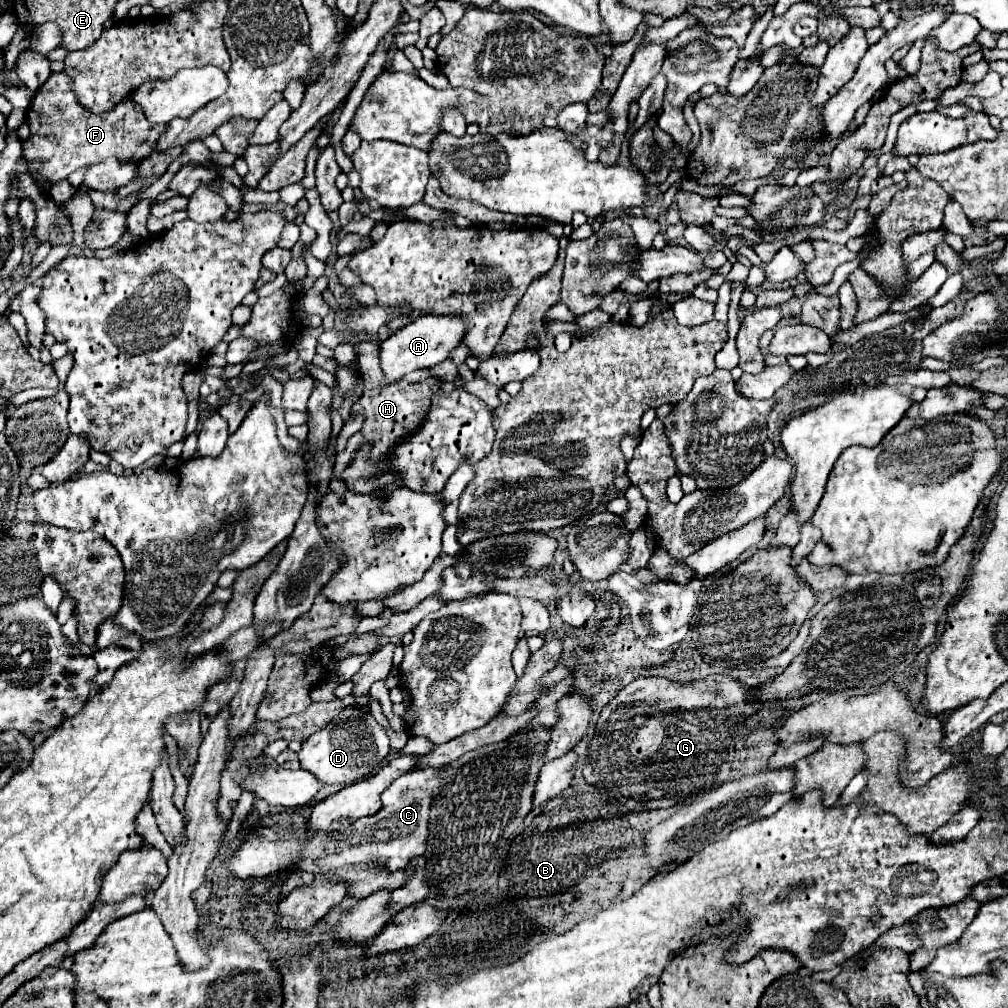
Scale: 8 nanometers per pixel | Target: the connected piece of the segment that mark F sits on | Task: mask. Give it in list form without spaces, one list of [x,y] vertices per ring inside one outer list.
[[[65,71],[53,73],[35,93],[31,105],[27,107],[27,123],[31,135],[23,141],[23,157],[27,163],[39,161],[41,165],[35,173],[49,183],[63,181],[73,171],[99,163],[105,157],[135,157],[133,161],[141,163],[153,153],[159,135],[165,131],[165,125],[153,125],[145,113],[141,113],[141,105],[137,105],[131,97],[125,97],[125,101],[119,101],[113,109],[101,115],[89,113],[89,109],[83,109],[77,101],[73,81],[69,81]]]

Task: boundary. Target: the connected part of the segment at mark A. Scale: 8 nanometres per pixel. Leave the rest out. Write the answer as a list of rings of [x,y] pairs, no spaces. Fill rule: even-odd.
[[[417,317],[413,323],[393,333],[387,341],[381,343],[381,369],[385,371],[385,381],[393,383],[405,377],[407,373],[421,367],[435,367],[443,363],[449,353],[463,341],[465,337],[465,319],[463,317]]]

